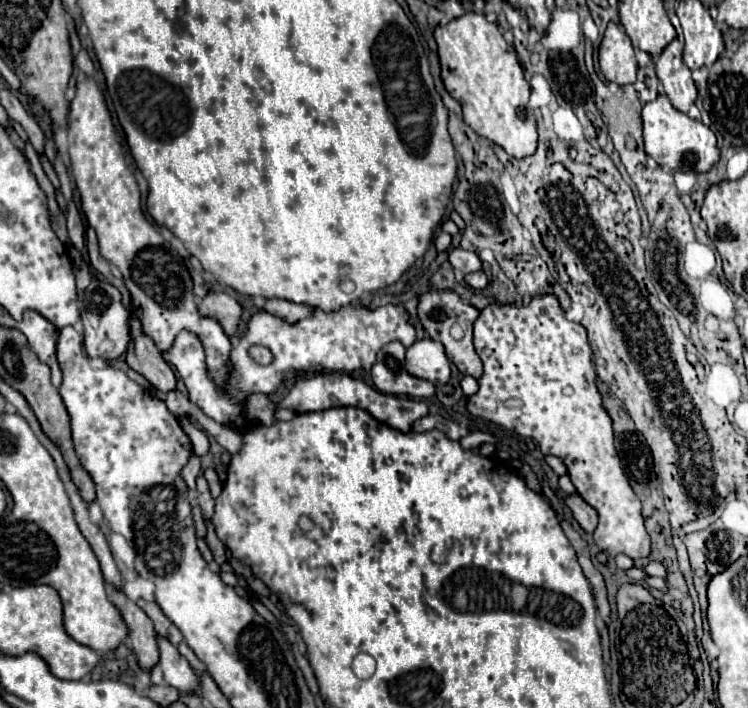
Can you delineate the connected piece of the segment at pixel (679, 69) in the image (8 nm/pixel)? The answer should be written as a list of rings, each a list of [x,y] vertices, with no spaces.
[[[673,40],[657,58],[655,58],[655,72],[657,72],[657,78],[661,80],[663,88],[665,88],[665,94],[669,96],[671,104],[679,110],[679,112],[689,112],[691,104],[695,102],[697,98],[697,88],[695,88],[695,82],[691,78],[691,70],[685,66],[683,58],[683,46],[679,40]]]

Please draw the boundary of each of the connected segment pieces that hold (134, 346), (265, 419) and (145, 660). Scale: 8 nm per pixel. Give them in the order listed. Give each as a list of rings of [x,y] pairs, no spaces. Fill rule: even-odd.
[[[131,318],[131,344],[127,348],[127,364],[135,372],[143,374],[151,386],[161,392],[171,392],[177,388],[173,368],[163,360],[155,342],[149,336],[143,336],[143,328],[137,318]]]
[[[251,394],[247,398],[247,404],[245,404],[245,412],[247,412],[247,418],[251,418],[253,422],[257,424],[263,424],[263,426],[269,426],[269,424],[275,424],[275,408],[273,408],[273,402],[269,400],[269,396],[265,394]]]
[[[113,588],[111,600],[119,608],[123,620],[129,626],[129,640],[131,640],[133,652],[137,654],[139,664],[143,668],[151,670],[159,660],[157,634],[153,630],[151,618],[133,600],[129,600],[127,594],[123,590],[119,590],[119,588]]]

